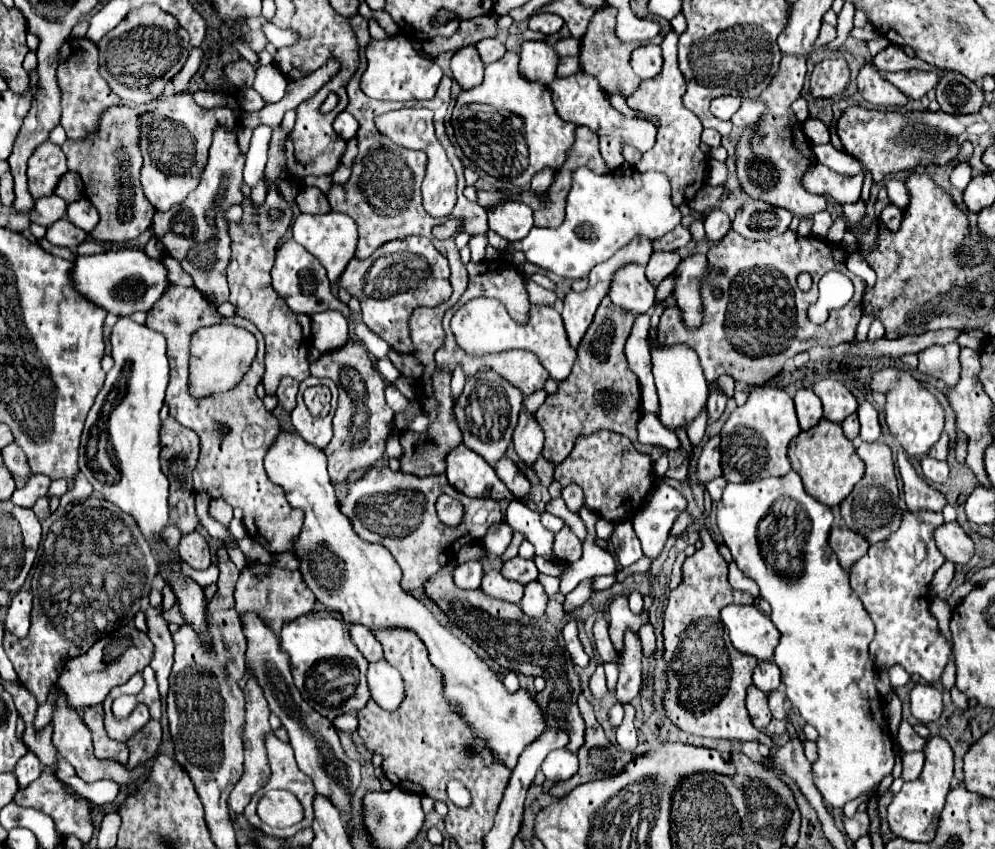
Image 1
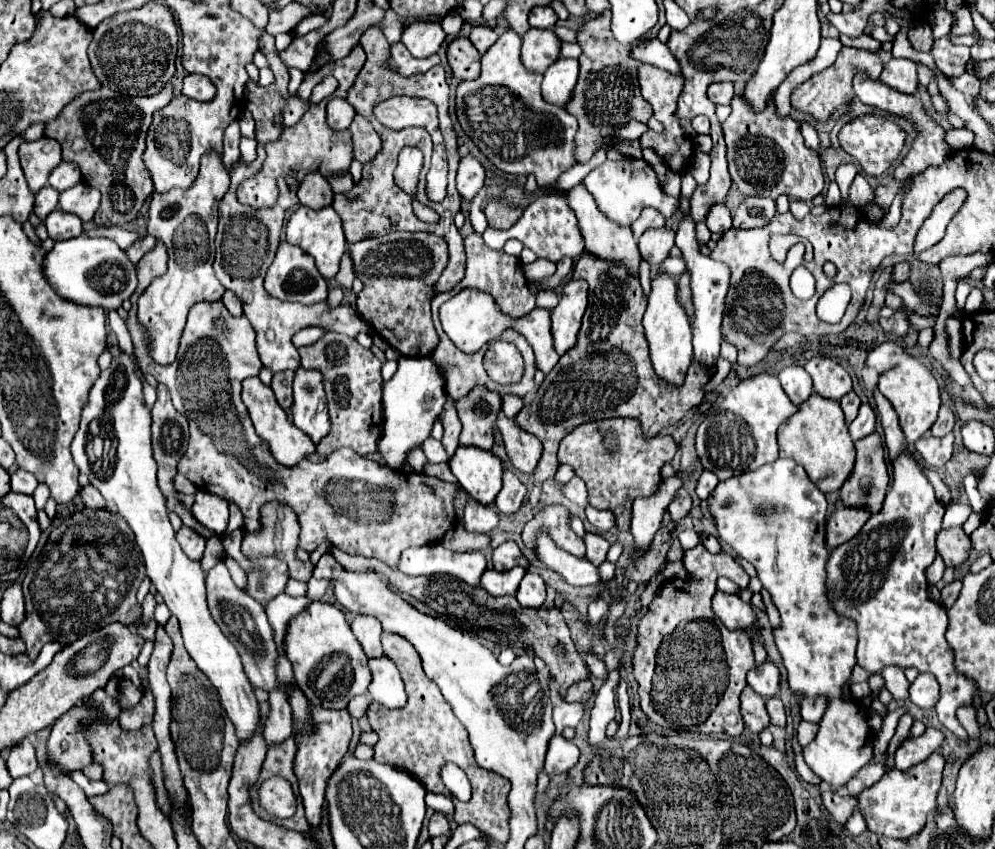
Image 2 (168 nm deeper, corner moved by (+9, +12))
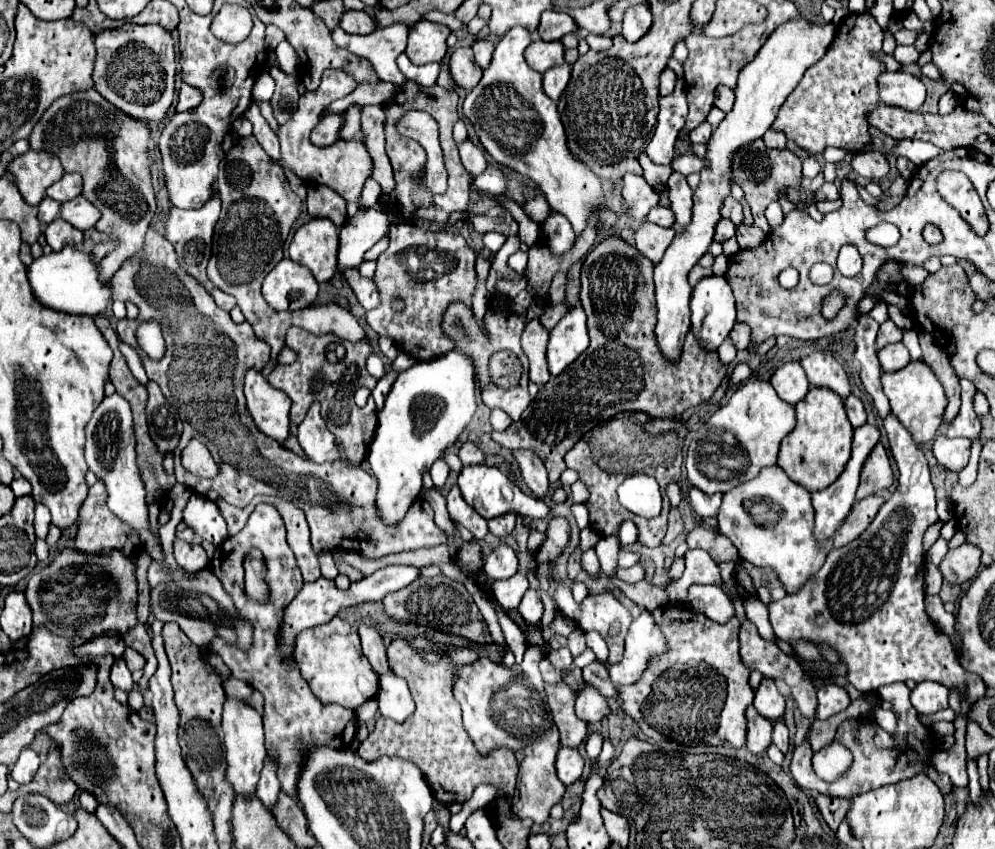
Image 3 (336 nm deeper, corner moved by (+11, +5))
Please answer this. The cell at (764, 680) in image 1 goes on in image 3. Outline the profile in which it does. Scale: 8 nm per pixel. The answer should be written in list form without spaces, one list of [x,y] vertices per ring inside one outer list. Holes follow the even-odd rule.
[[[762,679],[756,695],[754,695],[754,707],[760,711],[762,717],[776,723],[784,715],[784,697],[776,689],[776,683],[772,679]]]

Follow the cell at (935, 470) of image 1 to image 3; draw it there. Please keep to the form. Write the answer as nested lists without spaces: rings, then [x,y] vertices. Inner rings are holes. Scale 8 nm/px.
[[[946,435],[936,437],[932,453],[938,459],[938,463],[950,471],[962,471],[970,459],[970,443],[968,439],[950,439]]]

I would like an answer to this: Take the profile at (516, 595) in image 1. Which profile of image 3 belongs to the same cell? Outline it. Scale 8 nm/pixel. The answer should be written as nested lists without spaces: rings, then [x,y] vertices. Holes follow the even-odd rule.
[[[516,573],[514,577],[504,579],[504,581],[492,581],[490,591],[504,609],[516,609],[522,601],[524,593],[528,591],[528,579],[526,579],[526,575]]]

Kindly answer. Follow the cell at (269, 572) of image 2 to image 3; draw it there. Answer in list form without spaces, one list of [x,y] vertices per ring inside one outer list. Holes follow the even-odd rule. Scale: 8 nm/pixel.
[[[260,503],[252,511],[246,527],[220,543],[210,561],[212,573],[220,579],[224,591],[232,597],[236,613],[246,619],[254,627],[254,641],[248,651],[234,647],[230,641],[222,637],[214,637],[210,641],[212,651],[224,659],[224,663],[232,669],[236,679],[250,683],[264,695],[264,733],[266,733],[266,751],[268,757],[276,761],[276,775],[282,783],[282,791],[296,797],[296,775],[300,773],[300,759],[318,745],[330,745],[336,749],[346,749],[356,735],[356,715],[352,709],[340,705],[324,705],[310,691],[308,681],[300,675],[294,655],[284,657],[278,651],[278,631],[284,619],[284,609],[296,597],[300,587],[304,585],[300,569],[296,565],[294,553],[286,543],[286,529],[280,513],[274,505]],[[258,547],[266,561],[266,583],[270,589],[270,597],[266,601],[256,601],[244,595],[244,549]]]

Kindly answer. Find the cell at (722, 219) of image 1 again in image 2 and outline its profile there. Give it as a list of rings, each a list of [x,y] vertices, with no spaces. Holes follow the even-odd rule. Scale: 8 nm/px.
[[[714,204],[706,214],[706,226],[710,232],[726,232],[732,226],[730,210],[724,204]]]

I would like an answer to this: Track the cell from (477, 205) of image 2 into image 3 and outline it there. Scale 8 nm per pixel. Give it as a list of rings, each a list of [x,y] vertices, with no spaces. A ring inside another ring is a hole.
[[[488,165],[486,171],[474,179],[474,183],[478,185],[480,191],[486,191],[486,193],[492,193],[492,195],[508,191],[506,175],[502,173],[502,169],[498,169],[494,165]]]

